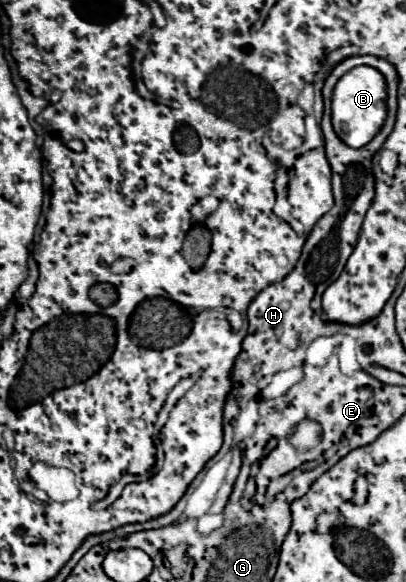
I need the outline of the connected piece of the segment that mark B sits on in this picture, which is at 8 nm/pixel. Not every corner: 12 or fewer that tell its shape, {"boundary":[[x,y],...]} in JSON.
{"boundary":[[373,66],[333,90],[333,128],[351,148],[387,118],[387,80]]}

